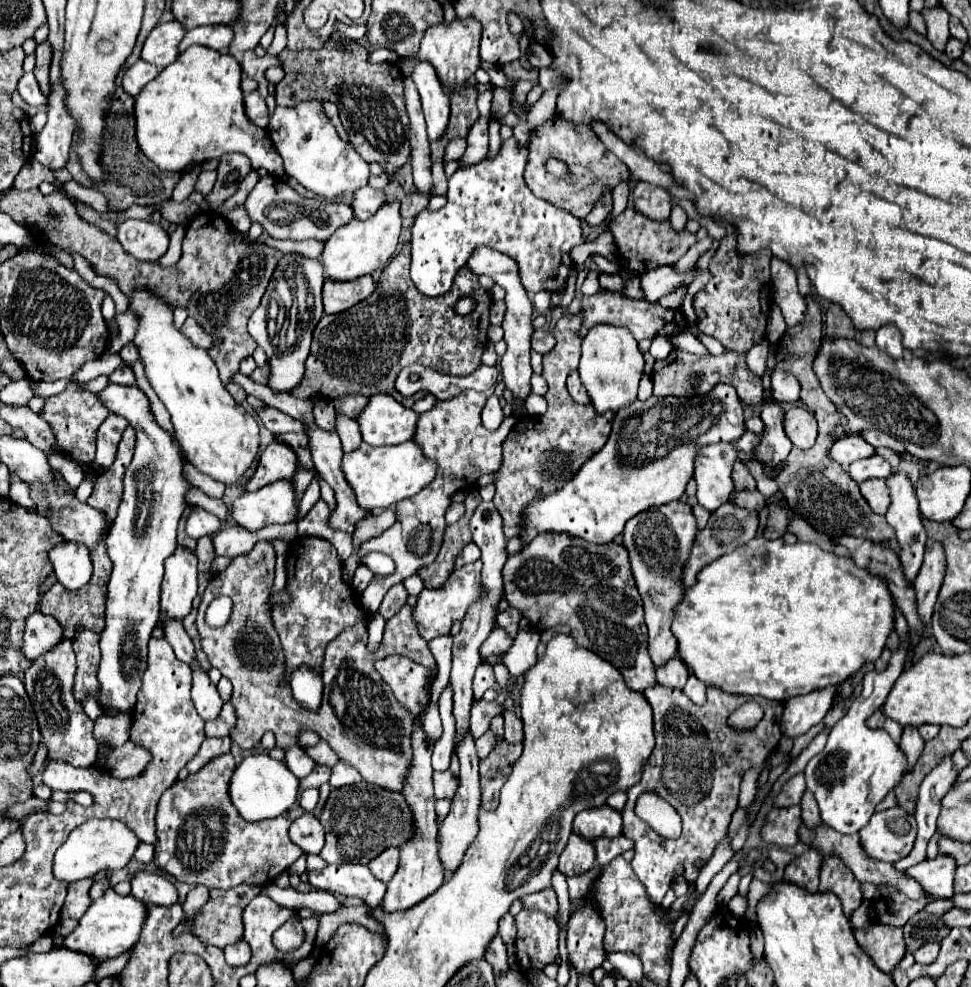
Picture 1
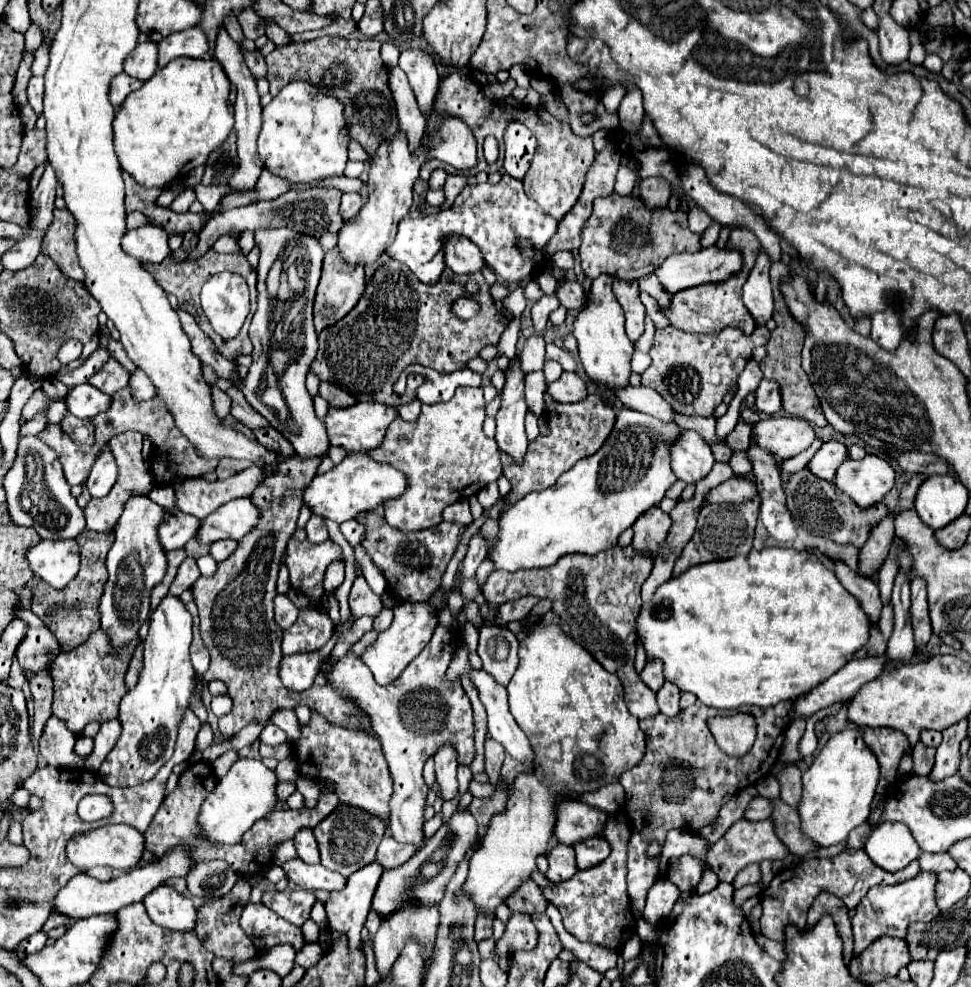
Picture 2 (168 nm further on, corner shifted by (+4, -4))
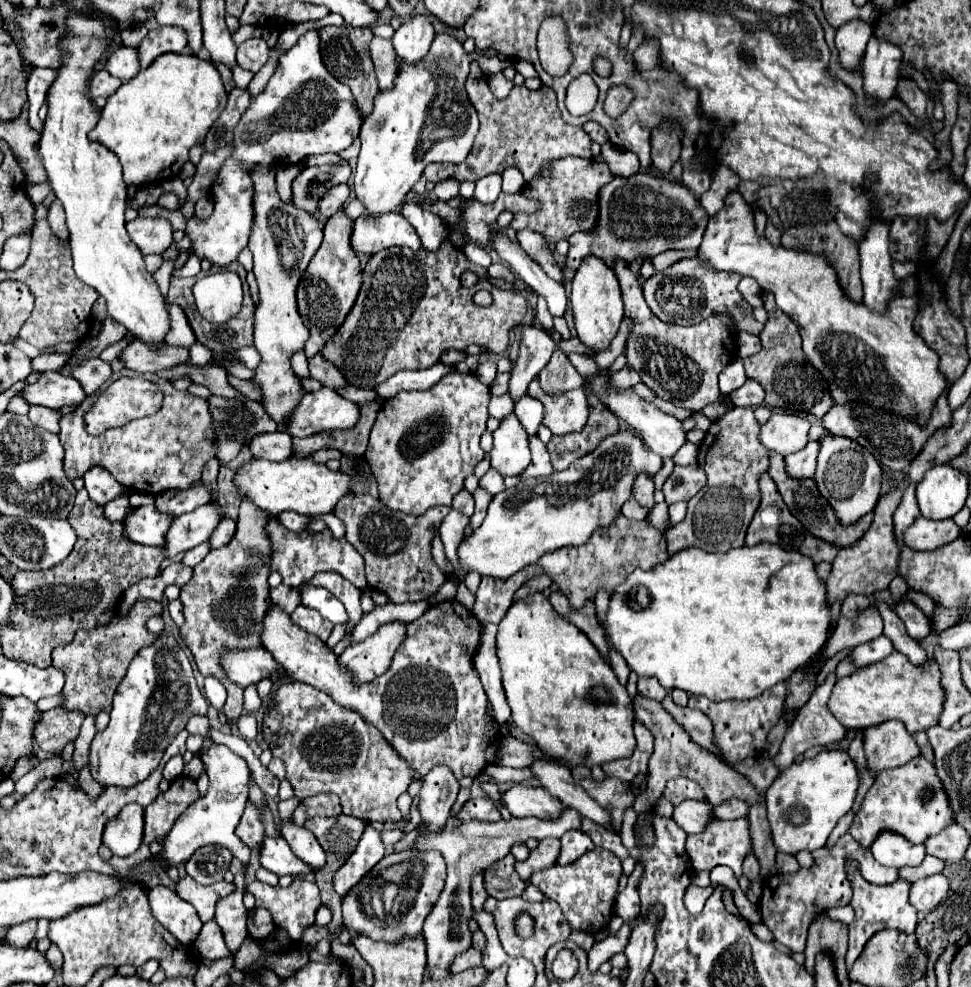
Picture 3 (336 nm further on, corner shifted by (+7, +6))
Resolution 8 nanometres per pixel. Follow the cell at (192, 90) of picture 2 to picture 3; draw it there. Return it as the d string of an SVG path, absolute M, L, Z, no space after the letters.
M163 54L155 60L155 64L141 70L113 96L109 96L105 108L101 110L99 124L91 132L91 140L99 140L119 156L125 184L143 186L147 182L169 180L177 176L181 166L189 160L189 150L203 142L205 134L221 114L225 104L227 94L213 62L201 60L195 54Z

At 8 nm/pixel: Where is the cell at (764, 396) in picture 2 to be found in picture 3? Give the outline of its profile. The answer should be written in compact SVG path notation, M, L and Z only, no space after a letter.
M749 378L741 388L733 390L729 398L735 406L761 406L765 402L765 390L757 380Z

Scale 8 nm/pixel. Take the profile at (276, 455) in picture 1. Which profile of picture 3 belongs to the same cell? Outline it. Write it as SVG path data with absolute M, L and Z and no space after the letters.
M201 480L187 490L167 490L157 494L155 506L159 508L159 512L171 512L173 516L181 516L195 510L201 504L211 502L211 496L213 496L213 490L207 488Z

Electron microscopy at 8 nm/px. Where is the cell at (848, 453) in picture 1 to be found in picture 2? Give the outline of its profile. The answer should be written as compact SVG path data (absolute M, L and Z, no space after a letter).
M830 440L830 442L824 442L820 446L820 450L810 458L808 462L808 470L816 476L816 478L822 478L822 480L832 480L834 474L836 474L836 468L848 458L848 452L846 452L846 446L842 442L836 442L836 440Z

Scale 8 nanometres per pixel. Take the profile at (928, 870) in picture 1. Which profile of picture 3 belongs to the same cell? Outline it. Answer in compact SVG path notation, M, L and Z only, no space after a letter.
M847 860L847 872L851 872L851 884L853 884L853 898L851 898L851 906L855 910L855 920L849 924L849 950L847 950L847 968L853 966L853 962L857 960L857 956L861 954L863 946L867 944L867 940L885 928L895 928L901 932L913 932L917 926L917 908L913 908L913 904L909 902L909 890L911 890L911 882L907 880L897 880L893 884L885 884L885 886L877 886L867 882L863 876L859 876L857 868L853 866L855 860Z

